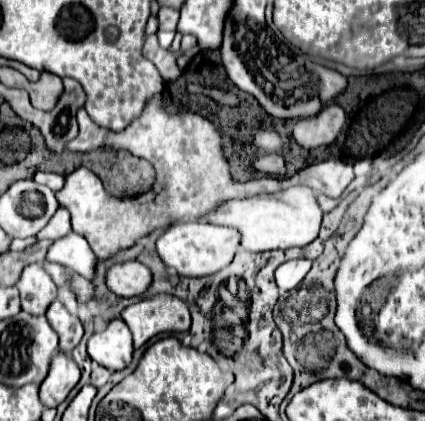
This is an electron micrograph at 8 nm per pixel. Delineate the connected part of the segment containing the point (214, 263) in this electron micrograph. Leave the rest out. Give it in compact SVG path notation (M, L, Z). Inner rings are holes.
M180 222L172 224L156 242L156 252L166 268L174 268L180 276L210 276L230 264L236 248L238 248L236 230L224 226L212 226L204 222Z

